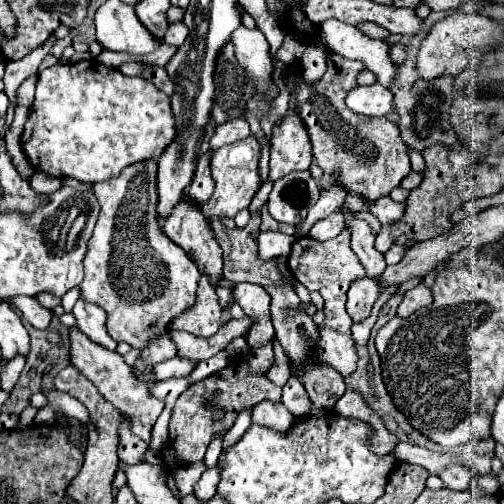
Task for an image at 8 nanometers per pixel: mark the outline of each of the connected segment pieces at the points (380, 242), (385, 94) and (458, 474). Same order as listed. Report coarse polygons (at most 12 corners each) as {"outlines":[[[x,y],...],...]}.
{"outlines":[[[384,224],[376,236],[378,252],[386,252],[394,244],[390,240],[392,224]],[[378,82],[352,88],[346,105],[362,116],[394,112],[390,92]],[[450,464],[438,478],[446,488],[466,490],[470,470]]]}

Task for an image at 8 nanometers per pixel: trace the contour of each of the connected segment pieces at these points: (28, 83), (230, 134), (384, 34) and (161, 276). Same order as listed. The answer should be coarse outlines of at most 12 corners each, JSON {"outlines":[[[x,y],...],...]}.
{"outlines":[[[38,72],[18,88],[18,104],[32,106]],[[245,118],[216,127],[209,141],[213,154],[218,148],[250,135]],[[377,24],[356,26],[370,38],[384,40],[390,32]],[[156,158],[94,184],[80,294],[142,348],[196,300]]]}

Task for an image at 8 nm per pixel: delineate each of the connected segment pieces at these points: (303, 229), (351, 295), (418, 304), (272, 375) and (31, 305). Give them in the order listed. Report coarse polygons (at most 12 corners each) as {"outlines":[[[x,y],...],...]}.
{"outlines":[[[338,184],[322,192],[296,232],[308,236],[314,222],[342,206],[346,190]],[[356,280],[348,290],[346,310],[354,322],[368,318],[380,288]],[[424,284],[406,292],[396,316],[406,318],[430,306],[430,288]],[[277,339],[274,366],[266,378],[284,386],[290,376],[289,359]],[[18,296],[8,300],[18,306],[24,320],[46,330],[52,310],[36,298]]]}

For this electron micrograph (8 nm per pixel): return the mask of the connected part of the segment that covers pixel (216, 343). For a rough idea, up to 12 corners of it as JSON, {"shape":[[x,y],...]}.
{"shape":[[252,318],[230,320],[210,338],[170,332],[180,356],[206,360],[252,328]]}

